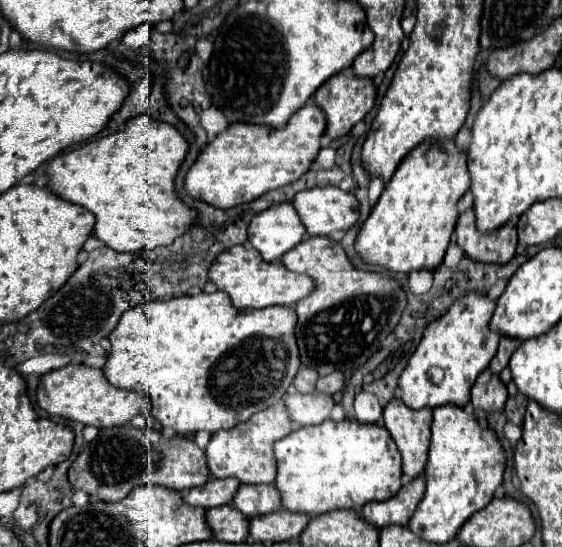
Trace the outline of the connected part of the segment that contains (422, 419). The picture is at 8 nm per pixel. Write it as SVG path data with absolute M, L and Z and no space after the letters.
M390 399L384 407L384 427L390 431L402 453L402 471L408 477L418 477L426 467L426 449L430 447L430 409L414 411L402 399Z

